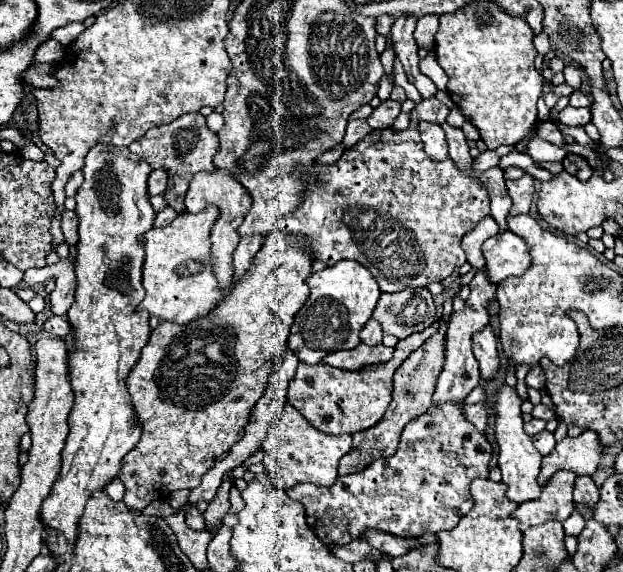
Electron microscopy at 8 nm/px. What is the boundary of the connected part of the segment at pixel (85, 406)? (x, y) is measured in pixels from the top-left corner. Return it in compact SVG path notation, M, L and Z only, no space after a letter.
M96 145L88 151L86 163L82 167L84 183L76 193L76 215L78 215L78 243L76 243L76 299L68 311L68 321L74 329L74 347L68 359L68 379L74 391L74 407L68 415L70 433L66 437L66 445L62 449L62 469L58 479L52 485L52 491L42 501L40 507L40 521L44 527L54 529L66 537L74 545L78 537L78 521L82 517L86 501L92 497L94 491L104 491L104 487L120 475L122 457L130 453L140 435L142 423L138 421L132 397L126 389L126 377L130 369L136 365L142 347L150 339L150 313L138 311L142 303L144 289L142 289L142 235L154 227L154 209L148 197L148 175L152 167L134 157L126 147L114 145Z

